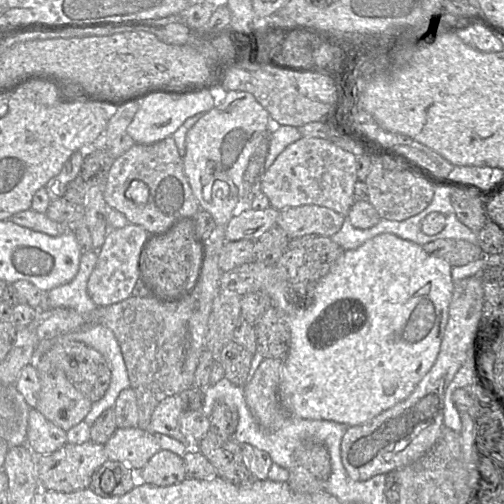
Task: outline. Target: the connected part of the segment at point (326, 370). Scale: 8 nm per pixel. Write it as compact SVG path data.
M391 233L379 234L356 249L345 250L330 271L309 289L309 305L306 309L286 316L291 334L291 347L280 372L278 396L283 408L297 418L327 420L353 427L367 423L383 411L405 400L431 369L438 355L454 288L451 268L452 266L444 259L427 254L421 245Z

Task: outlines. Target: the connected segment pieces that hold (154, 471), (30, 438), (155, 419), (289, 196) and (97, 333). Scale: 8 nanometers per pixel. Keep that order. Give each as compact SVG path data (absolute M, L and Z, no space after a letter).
M168 450L155 453L138 472L138 480L157 486L178 484L187 478L183 457Z
M36 408L30 409L26 445L33 453L48 455L66 443L67 431L46 419Z
M178 395L163 399L153 411L149 430L155 434L164 434L184 444L186 438L181 432L179 418L184 412Z
M302 137L288 145L264 172L261 192L268 197L270 206L278 211L302 205L318 205L346 218L355 202L354 185L358 180L356 159L353 153L328 140Z
M94 324L53 339L40 341L33 353L33 362L45 354L54 342L64 341L80 341L97 350L106 359L111 371L108 390L101 399L92 402L91 409L84 419L91 427L102 412L114 407L119 393L123 389L131 387L122 351L114 333L109 328Z

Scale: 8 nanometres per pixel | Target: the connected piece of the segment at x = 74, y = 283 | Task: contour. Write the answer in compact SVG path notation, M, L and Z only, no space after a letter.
M96 251L81 253L79 270L67 284L57 286L47 292L49 308L69 308L78 313L89 313L97 306L87 293L87 282L96 265Z

